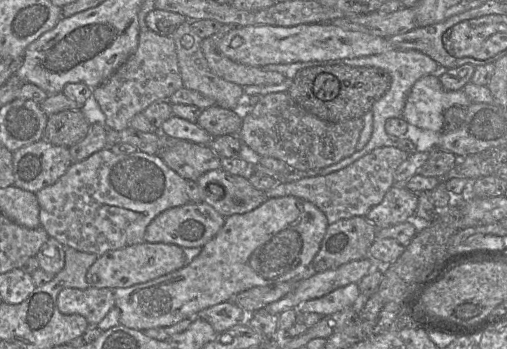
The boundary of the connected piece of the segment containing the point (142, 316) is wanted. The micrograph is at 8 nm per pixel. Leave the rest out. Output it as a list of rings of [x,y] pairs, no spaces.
[[[294,196],[268,198],[250,212],[225,217],[219,232],[189,264],[144,283],[112,289],[115,307],[120,309],[120,325],[140,331],[171,326],[197,316],[204,309],[231,301],[235,295],[250,288],[300,279],[318,253],[328,225],[325,214],[318,207]]]

